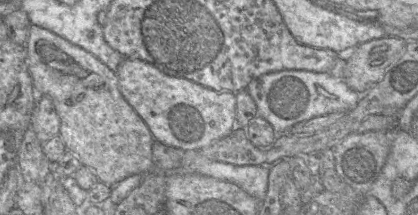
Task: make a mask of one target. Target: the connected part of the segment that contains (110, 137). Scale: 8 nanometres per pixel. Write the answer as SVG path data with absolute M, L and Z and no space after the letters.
M33 24L30 26L25 46L27 66L34 89L37 95L47 95L52 99L60 118L59 135L67 150L78 158L82 166L91 169L99 181L109 187L134 174L155 172L152 155L154 138L145 122L121 94L114 71L81 47Z

